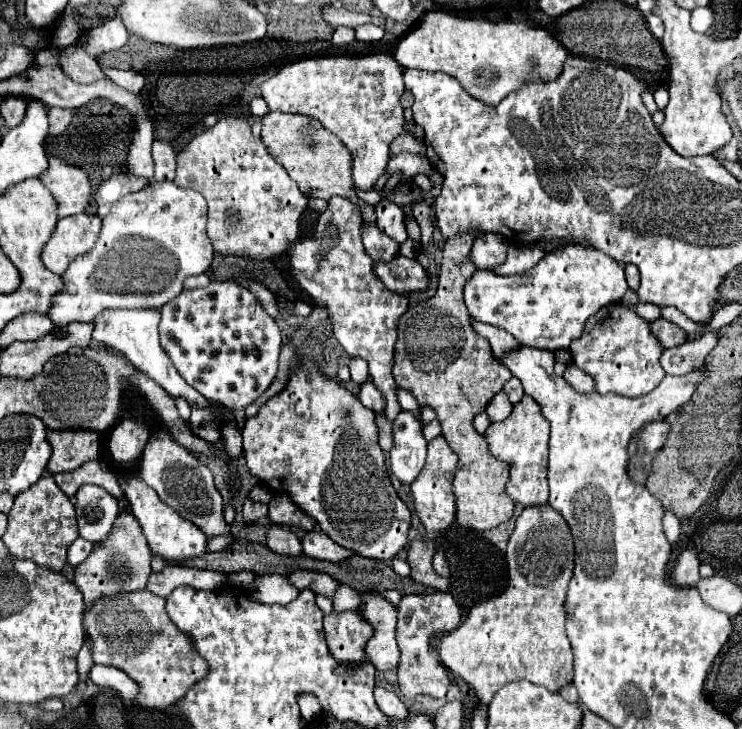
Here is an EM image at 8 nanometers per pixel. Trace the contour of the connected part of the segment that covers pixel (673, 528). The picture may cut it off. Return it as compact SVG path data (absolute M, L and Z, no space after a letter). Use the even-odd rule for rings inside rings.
M665 509L665 517L663 517L663 529L665 529L665 537L671 545L677 545L679 543L679 537L681 537L681 523L677 517L673 517L673 513L669 513Z

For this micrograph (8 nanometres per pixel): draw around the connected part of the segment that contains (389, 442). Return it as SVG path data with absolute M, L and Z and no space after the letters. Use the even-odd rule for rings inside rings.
M376 414L376 424L379 430L379 445L384 453L389 454L391 447L393 447L393 423L390 422L385 415Z

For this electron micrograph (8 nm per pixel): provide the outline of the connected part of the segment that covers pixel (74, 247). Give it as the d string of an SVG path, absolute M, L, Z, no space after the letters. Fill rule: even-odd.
M71 215L59 221L49 243L41 251L45 267L53 273L63 273L67 265L81 253L87 253L101 231L101 219L97 215Z

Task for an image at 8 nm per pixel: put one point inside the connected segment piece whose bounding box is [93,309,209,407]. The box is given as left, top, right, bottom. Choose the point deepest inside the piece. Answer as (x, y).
(133, 332)

